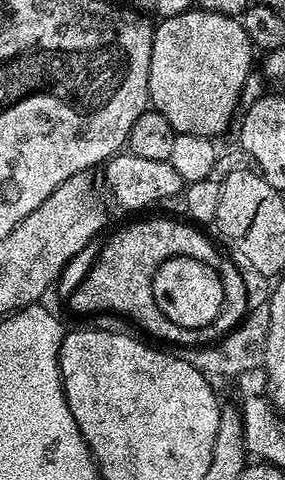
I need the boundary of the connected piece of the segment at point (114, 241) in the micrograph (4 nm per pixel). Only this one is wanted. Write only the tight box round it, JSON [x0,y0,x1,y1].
[71,215,224,319]

